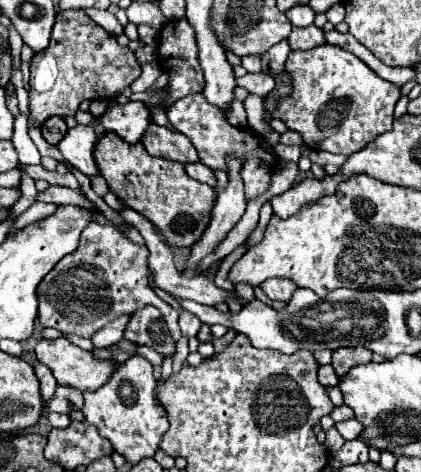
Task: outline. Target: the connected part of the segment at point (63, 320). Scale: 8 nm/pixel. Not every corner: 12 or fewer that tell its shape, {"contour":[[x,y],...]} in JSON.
{"contour":[[89,223],[37,287],[41,325],[91,337],[145,305],[149,251]]}

